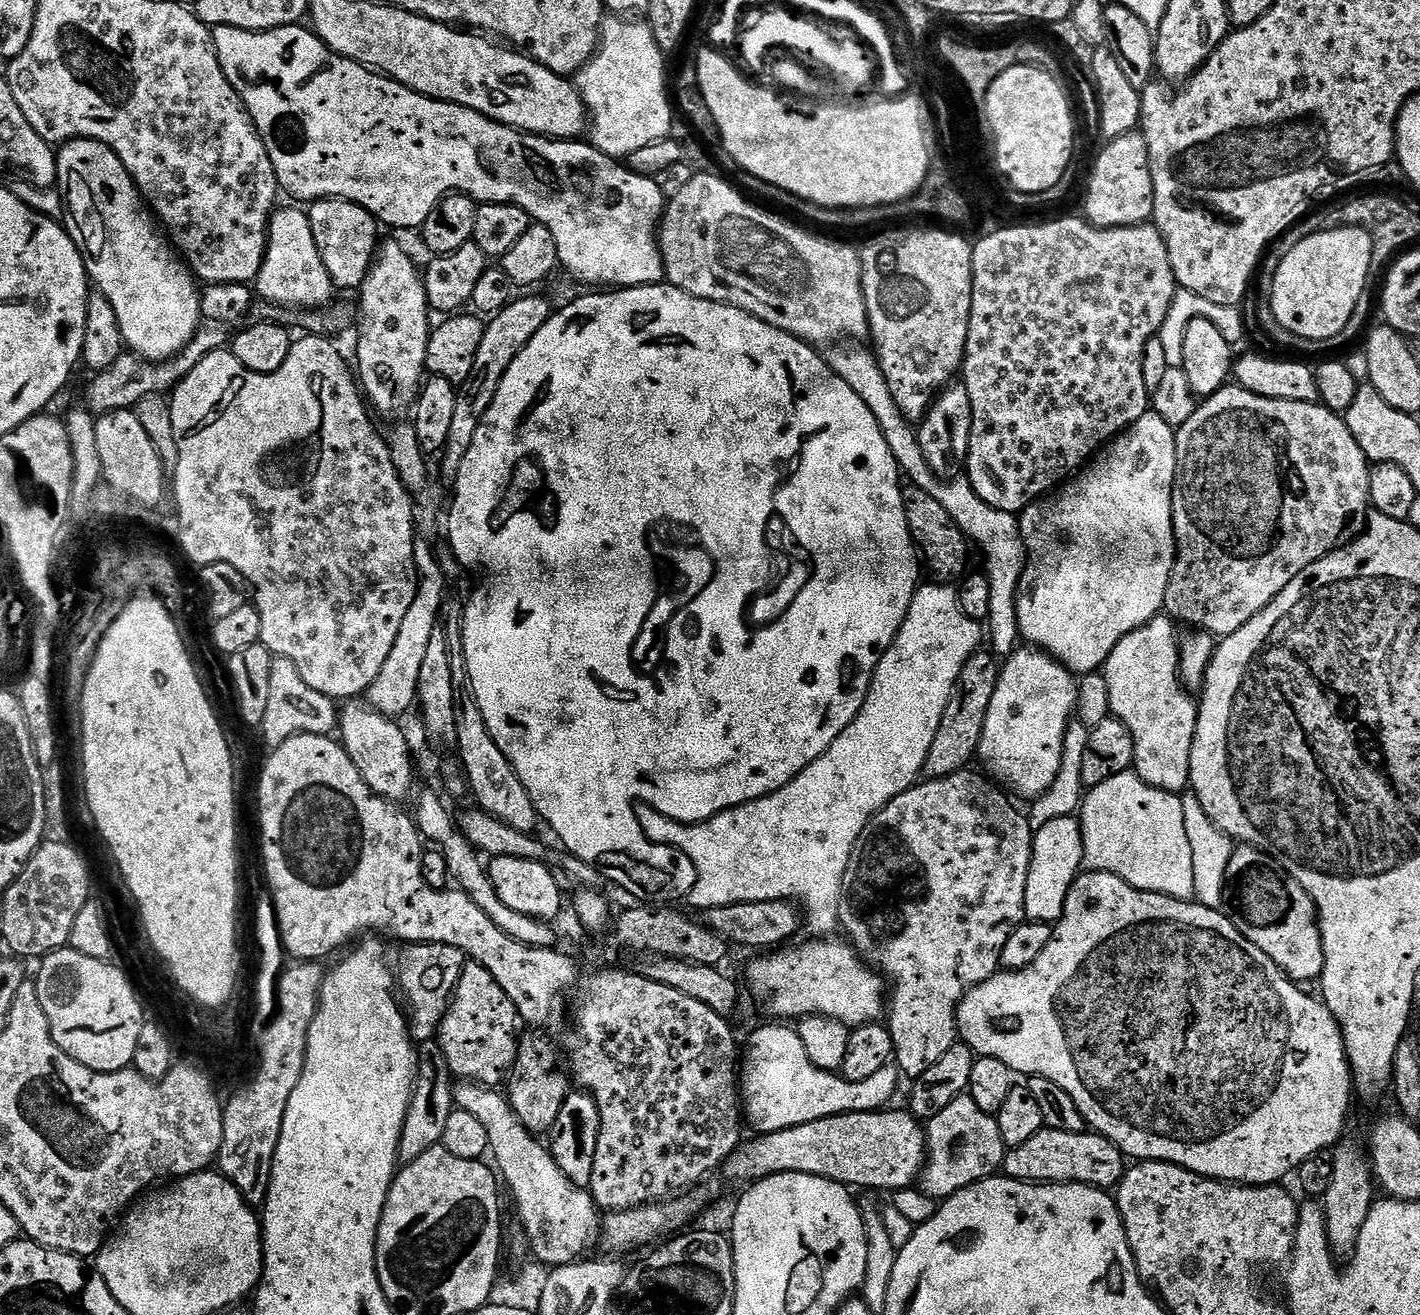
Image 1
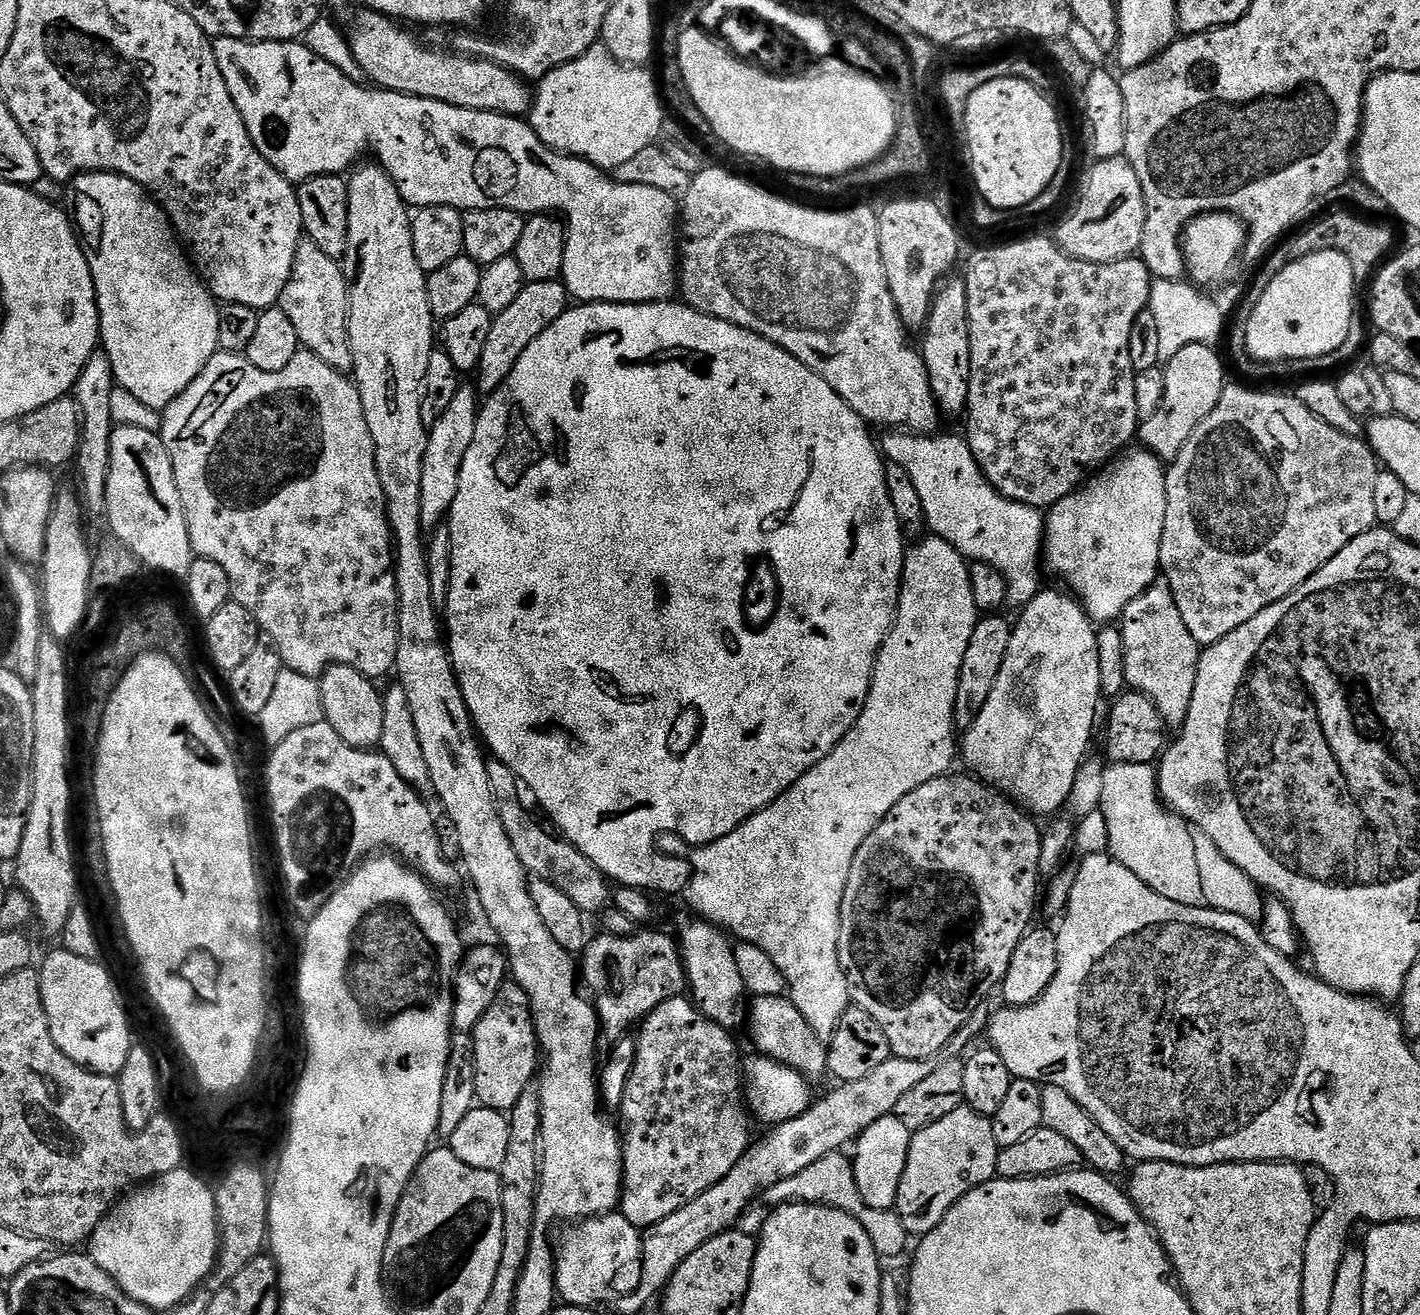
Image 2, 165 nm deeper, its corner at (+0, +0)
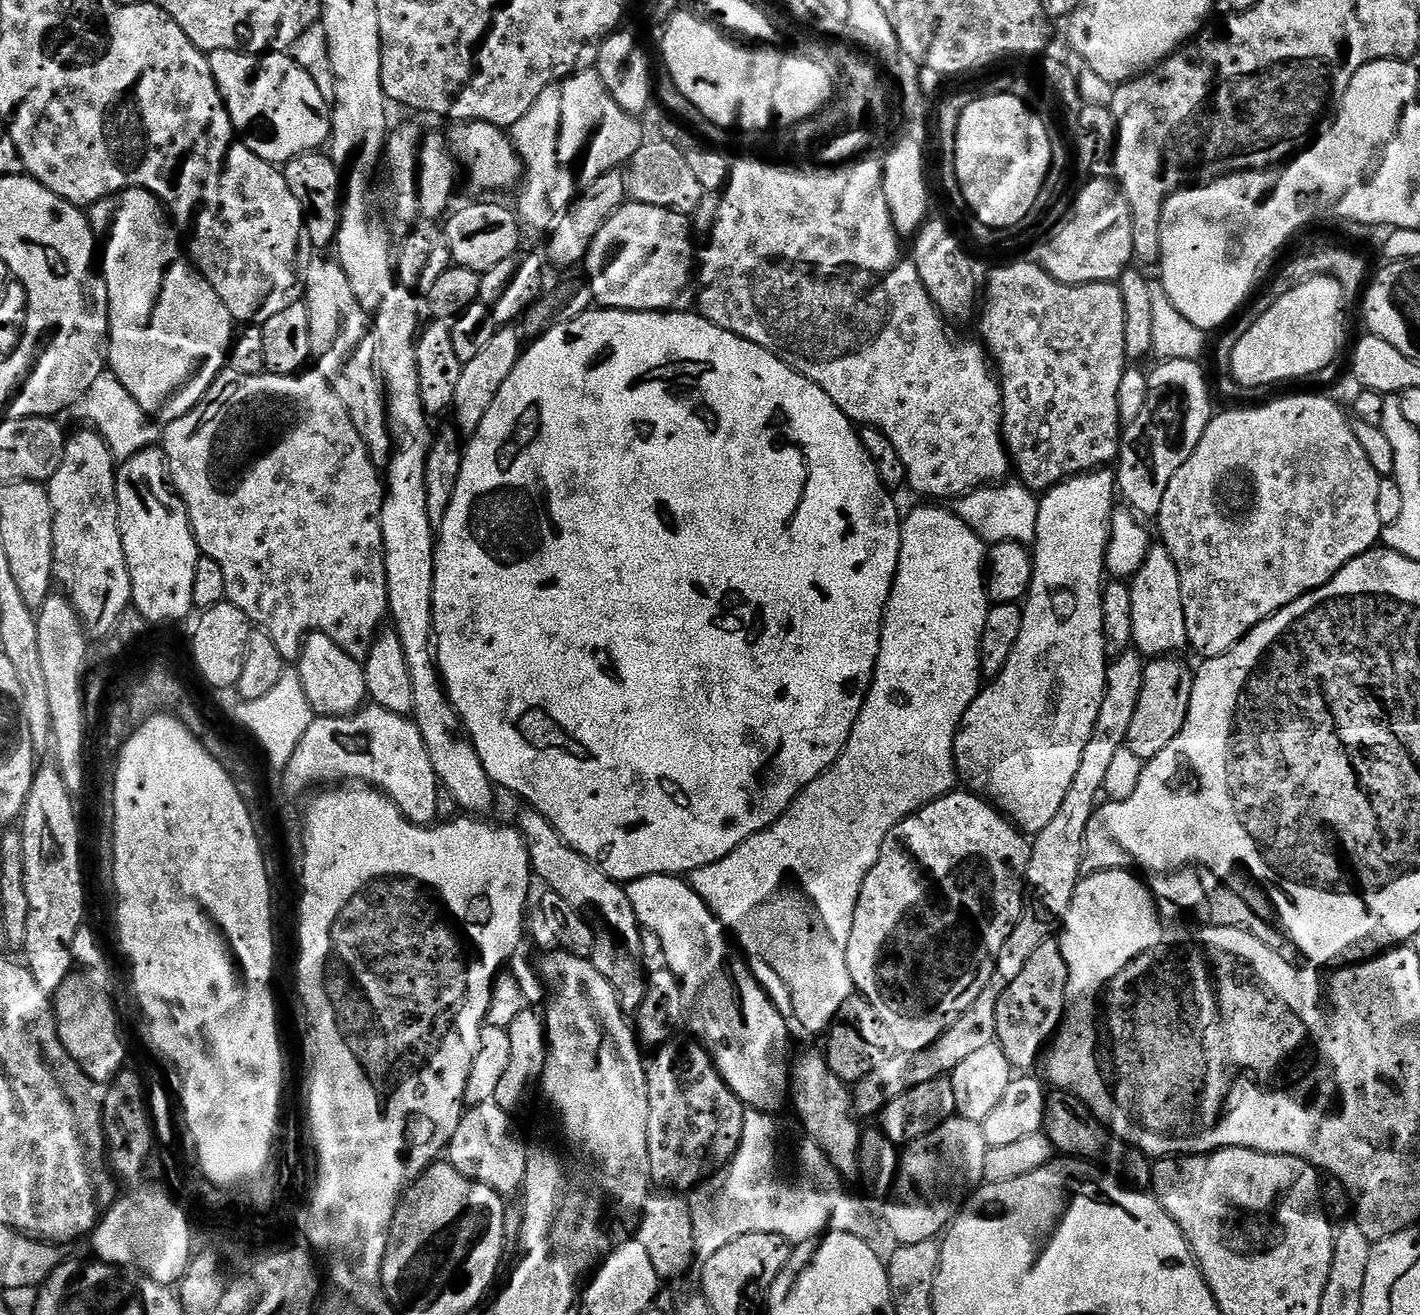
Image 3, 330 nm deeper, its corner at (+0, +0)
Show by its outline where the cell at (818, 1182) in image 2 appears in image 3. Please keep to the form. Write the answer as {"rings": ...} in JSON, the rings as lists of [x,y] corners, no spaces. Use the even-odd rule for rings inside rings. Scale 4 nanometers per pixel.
{"rings":[[[745,1111],[744,1134],[738,1150],[711,1180],[704,1181],[691,1193],[689,1206],[697,1257],[713,1256],[735,1238],[746,1234],[778,1234],[796,1246],[807,1240],[815,1241],[829,1232],[850,1233],[864,1239],[871,1237],[874,1228],[863,1204],[848,1192],[845,1179],[829,1162],[828,1155],[811,1138],[804,1138],[800,1144],[801,1129],[791,1128],[786,1121],[776,1118],[765,1111]]]}

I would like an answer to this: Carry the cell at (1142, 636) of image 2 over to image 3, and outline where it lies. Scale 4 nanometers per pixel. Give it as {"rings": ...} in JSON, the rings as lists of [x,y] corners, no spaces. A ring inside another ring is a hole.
{"rings":[[[1163,546],[1148,548],[1144,565],[1131,577],[1134,602],[1134,634],[1132,644],[1144,658],[1168,658],[1188,648],[1186,634],[1186,610],[1182,610],[1182,582],[1178,578],[1178,566],[1170,558],[1170,550]]]}

